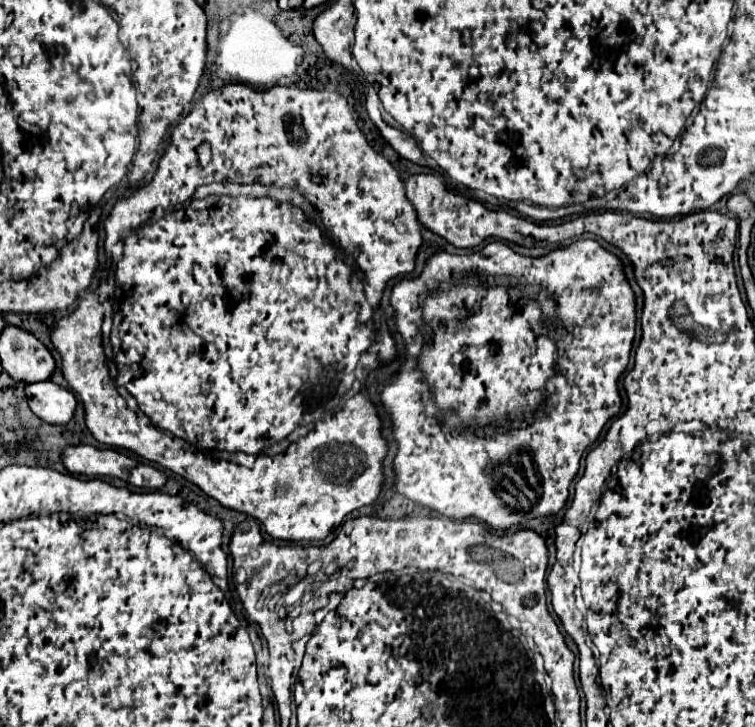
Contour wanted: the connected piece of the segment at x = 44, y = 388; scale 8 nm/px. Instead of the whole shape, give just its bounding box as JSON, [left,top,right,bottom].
[26,381,78,425]

